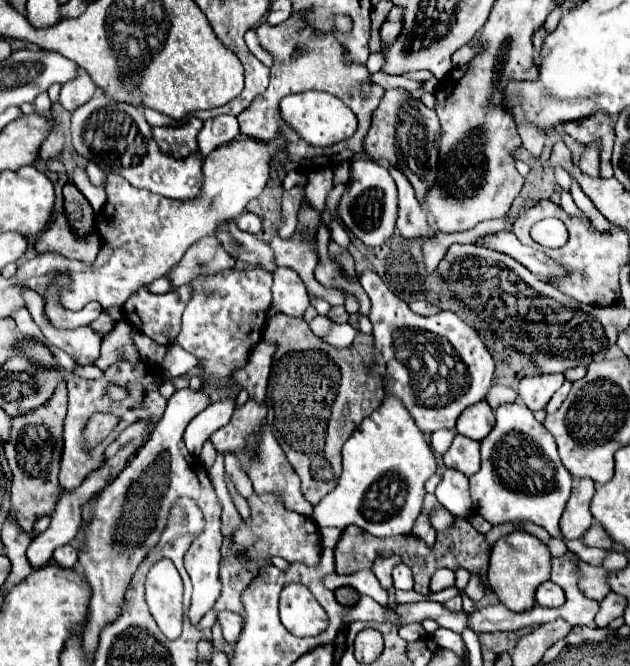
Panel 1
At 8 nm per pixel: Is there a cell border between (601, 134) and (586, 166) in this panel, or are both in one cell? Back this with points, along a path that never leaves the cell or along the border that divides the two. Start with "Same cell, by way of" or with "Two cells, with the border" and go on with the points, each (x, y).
Two cells, with the border (586, 147), (591, 145), (597, 145), (599, 149), (599, 177)

